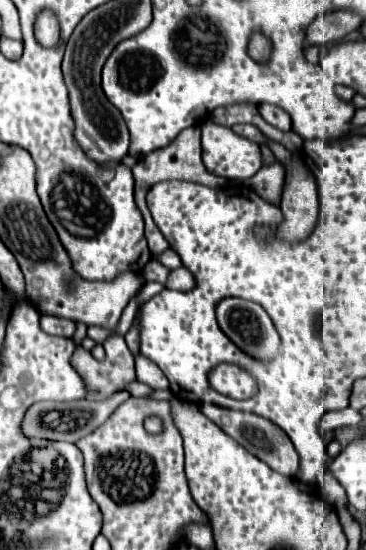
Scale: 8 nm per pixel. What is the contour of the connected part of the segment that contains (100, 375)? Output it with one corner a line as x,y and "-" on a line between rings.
110,336
104,342
104,348
106,358
102,364
89,366
89,363
101,361
82,347
77,347
71,358
71,364
86,382
86,400
110,398
110,394
124,390
126,384
136,380
134,356
126,346
124,337

